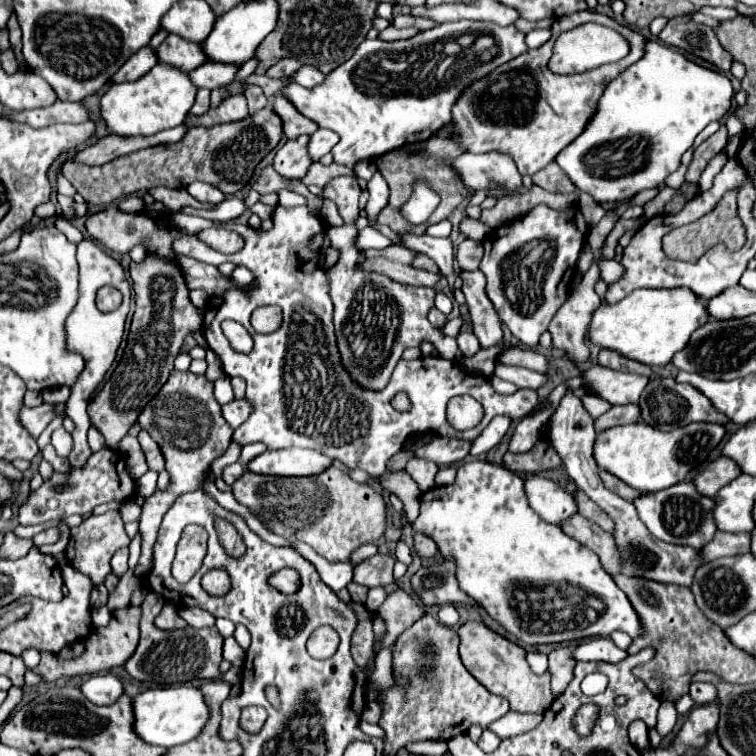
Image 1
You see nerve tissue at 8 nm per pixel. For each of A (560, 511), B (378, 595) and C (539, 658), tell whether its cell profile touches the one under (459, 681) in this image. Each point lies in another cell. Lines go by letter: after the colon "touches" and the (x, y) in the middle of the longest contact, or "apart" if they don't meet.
A: apart
B: apart
C: apart

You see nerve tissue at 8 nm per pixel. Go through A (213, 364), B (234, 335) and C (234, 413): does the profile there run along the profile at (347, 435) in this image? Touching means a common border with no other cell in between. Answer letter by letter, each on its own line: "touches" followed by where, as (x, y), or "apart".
A: touches (218, 358)
B: touches (228, 340)
C: touches (252, 408)

